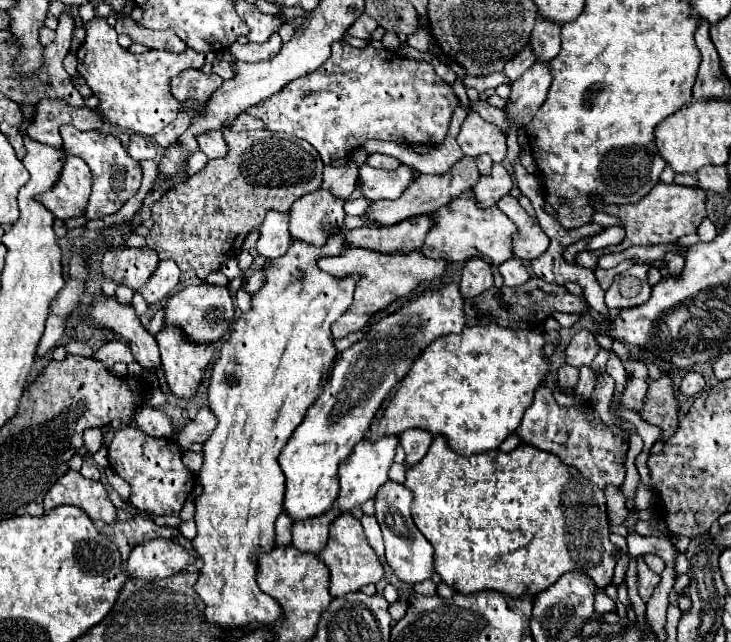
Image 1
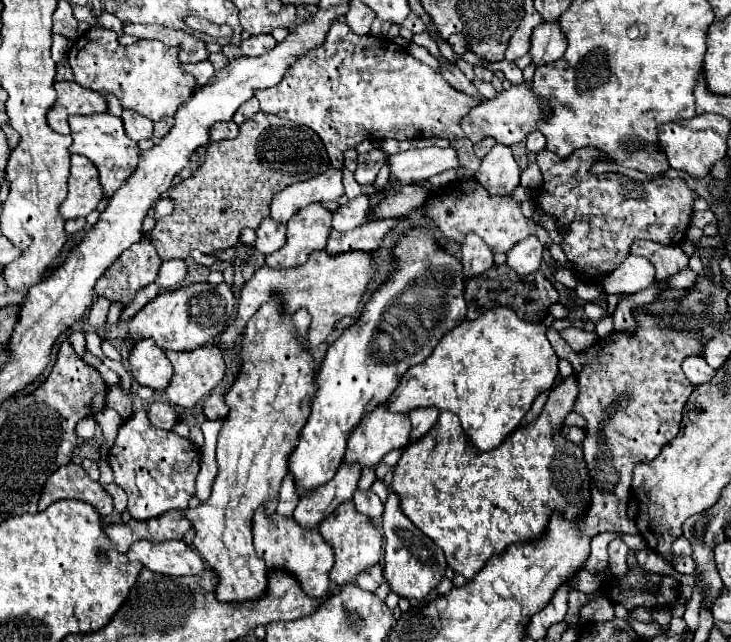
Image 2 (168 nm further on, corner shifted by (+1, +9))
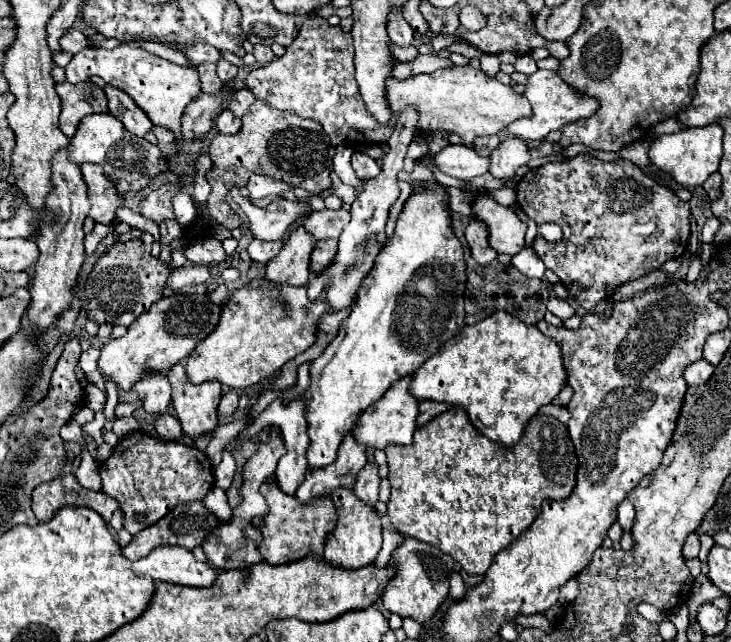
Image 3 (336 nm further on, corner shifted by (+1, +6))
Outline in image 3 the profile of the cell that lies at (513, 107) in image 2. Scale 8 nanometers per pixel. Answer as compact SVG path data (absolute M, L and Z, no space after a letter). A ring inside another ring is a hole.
M537 70L533 76L529 76L529 82L525 86L525 98L531 102L533 116L509 124L507 130L511 136L523 138L527 142L543 140L551 130L559 130L565 124L589 118L599 108L599 100L583 96L581 92L575 92L575 88L571 88L557 72L551 72L551 70Z

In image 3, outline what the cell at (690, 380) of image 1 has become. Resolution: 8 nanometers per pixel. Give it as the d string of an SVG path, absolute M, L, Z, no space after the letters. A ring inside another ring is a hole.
M699 360L699 362L693 362L687 366L685 370L685 380L689 386L697 386L697 384L705 384L713 374L713 366L707 362L707 360Z

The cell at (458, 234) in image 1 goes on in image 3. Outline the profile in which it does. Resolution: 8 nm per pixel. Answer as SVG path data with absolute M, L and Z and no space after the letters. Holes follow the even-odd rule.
M481 196L473 202L473 216L487 224L489 246L499 254L515 256L525 246L527 226L517 218L513 208L501 206L495 200Z

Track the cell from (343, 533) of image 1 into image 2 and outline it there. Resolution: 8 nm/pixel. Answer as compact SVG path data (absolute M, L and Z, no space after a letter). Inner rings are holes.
M351 501L339 505L339 509L335 509L335 513L331 513L321 525L319 525L319 533L321 537L333 547L335 551L335 565L333 569L329 571L329 579L335 583L335 585L345 585L345 583L351 583L355 581L355 577L377 565L381 561L381 555L383 555L383 535L381 531L369 521L369 517L363 517L355 505L351 505Z

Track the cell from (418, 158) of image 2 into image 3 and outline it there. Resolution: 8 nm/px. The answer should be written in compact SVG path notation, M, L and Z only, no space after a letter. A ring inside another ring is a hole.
M449 144L447 148L443 148L435 156L435 164L439 166L441 172L461 180L471 180L475 176L489 172L489 158L479 156L469 146L457 146L457 144Z

